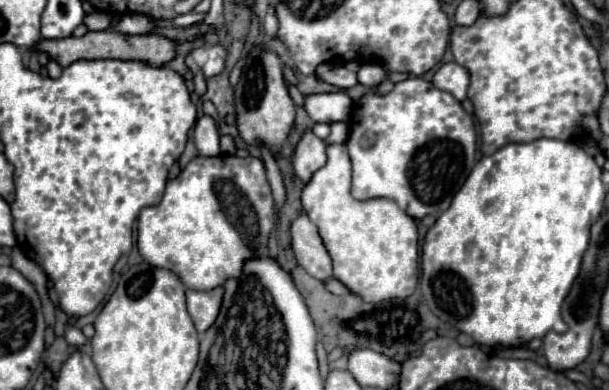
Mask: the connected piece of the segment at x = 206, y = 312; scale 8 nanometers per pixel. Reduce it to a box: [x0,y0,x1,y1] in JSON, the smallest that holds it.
[186,288,224,334]

